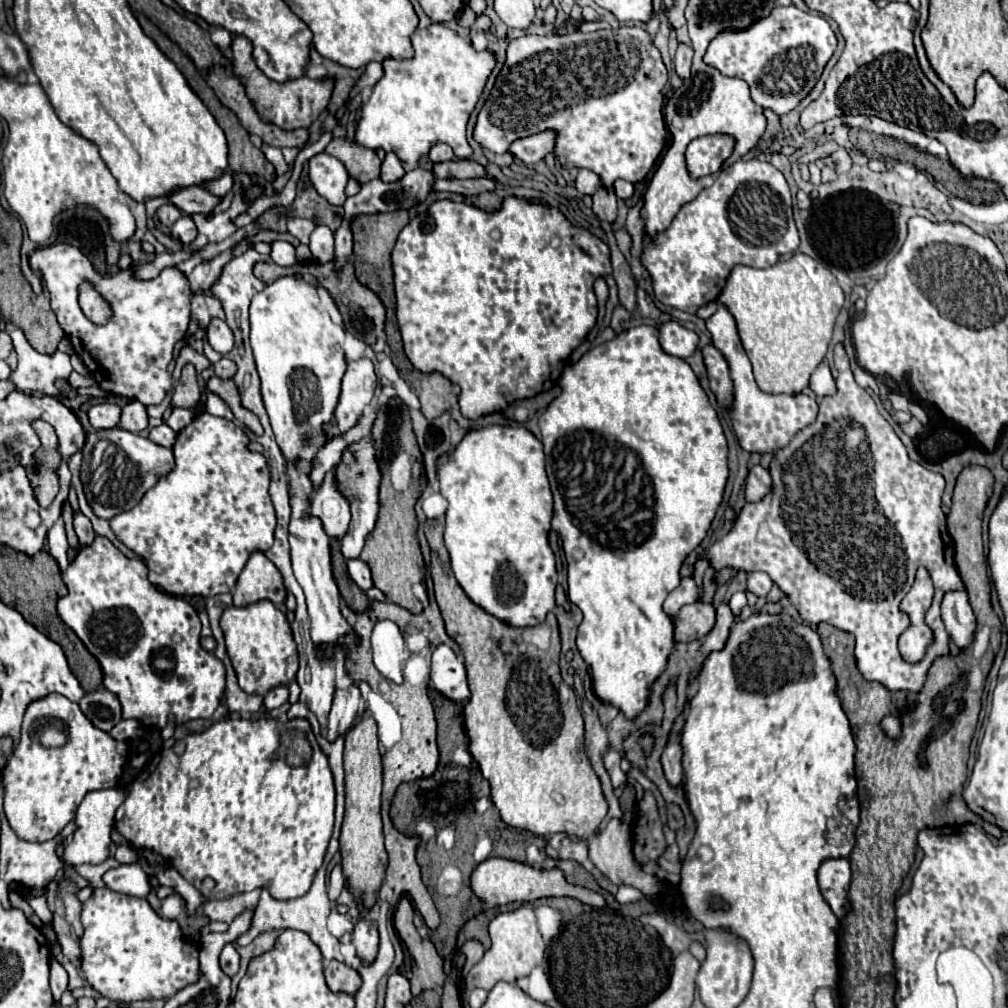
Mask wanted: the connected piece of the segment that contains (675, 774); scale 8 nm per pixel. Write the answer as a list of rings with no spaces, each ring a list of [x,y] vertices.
[[[682,719],[676,721],[672,733],[670,733],[670,741],[662,753],[662,767],[664,767],[664,775],[666,781],[670,783],[670,787],[682,787],[684,781],[684,769],[682,769],[682,751],[680,751],[680,743],[676,743],[676,737],[682,729]]]

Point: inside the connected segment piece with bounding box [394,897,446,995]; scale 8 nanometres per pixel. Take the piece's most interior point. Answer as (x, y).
(427, 973)

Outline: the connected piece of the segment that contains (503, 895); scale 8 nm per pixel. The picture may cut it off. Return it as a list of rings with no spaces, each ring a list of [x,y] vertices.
[[[486,859],[486,861],[482,861],[474,869],[470,881],[472,881],[472,891],[478,899],[497,906],[514,903],[514,901],[528,903],[528,901],[536,901],[540,897],[574,897],[574,899],[580,899],[582,903],[592,905],[592,907],[604,907],[606,905],[606,901],[600,893],[568,883],[560,869],[550,869],[550,871],[534,869],[526,863],[510,859]]]

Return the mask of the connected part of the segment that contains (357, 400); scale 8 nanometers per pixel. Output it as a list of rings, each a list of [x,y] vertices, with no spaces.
[[[362,357],[358,361],[346,361],[348,369],[342,377],[342,393],[338,407],[334,411],[340,433],[346,433],[362,417],[364,407],[370,403],[376,389],[376,373],[370,359]]]

